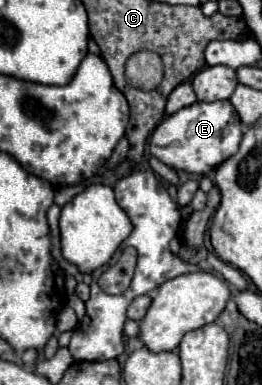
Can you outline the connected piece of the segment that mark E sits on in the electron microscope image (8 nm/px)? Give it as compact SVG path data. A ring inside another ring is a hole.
M229 100L195 102L193 106L185 106L177 114L171 114L157 124L157 128L151 134L149 152L151 156L159 158L163 164L175 170L211 176L215 168L221 162L225 162L225 158L237 152L241 136L243 136L241 122Z

